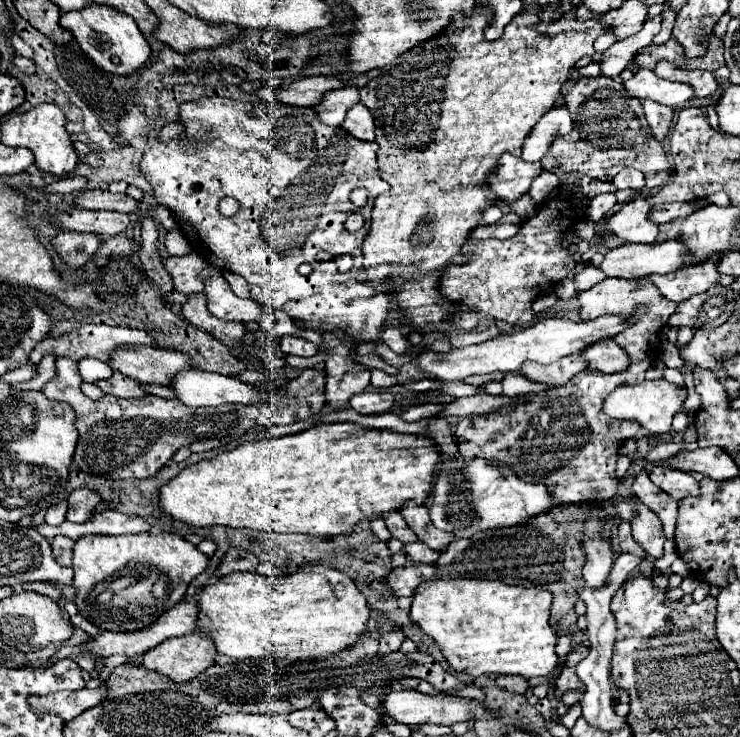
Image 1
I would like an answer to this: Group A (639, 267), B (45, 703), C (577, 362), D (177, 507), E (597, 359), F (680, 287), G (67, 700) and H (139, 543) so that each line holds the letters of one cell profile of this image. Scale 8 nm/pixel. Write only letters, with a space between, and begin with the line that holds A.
A
B G
C
D
E
F
H

